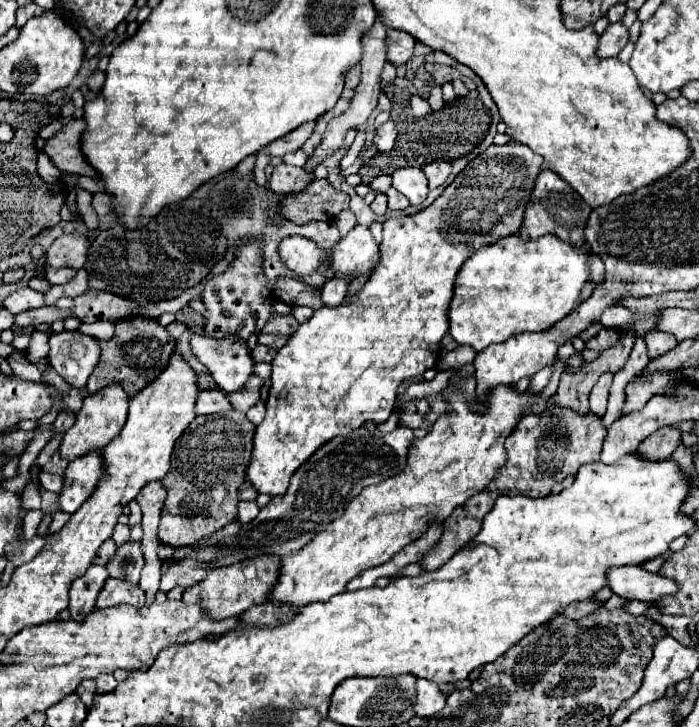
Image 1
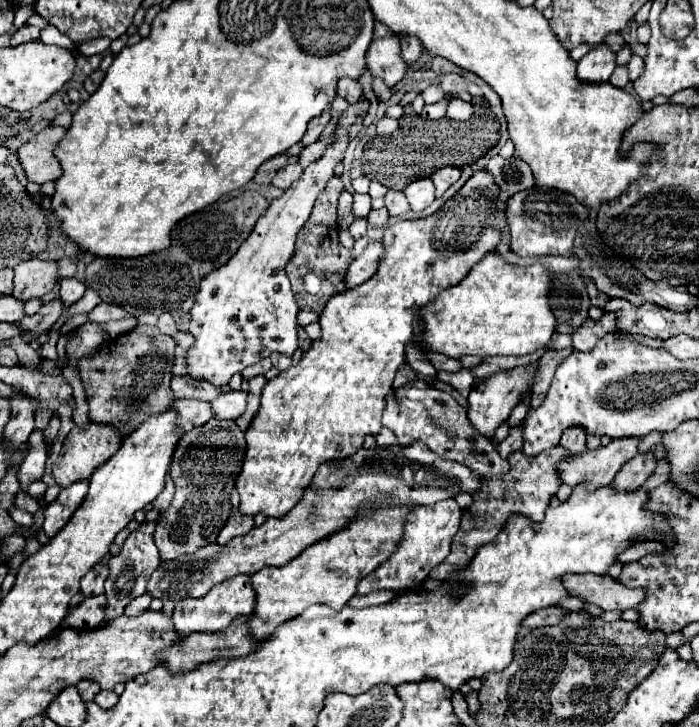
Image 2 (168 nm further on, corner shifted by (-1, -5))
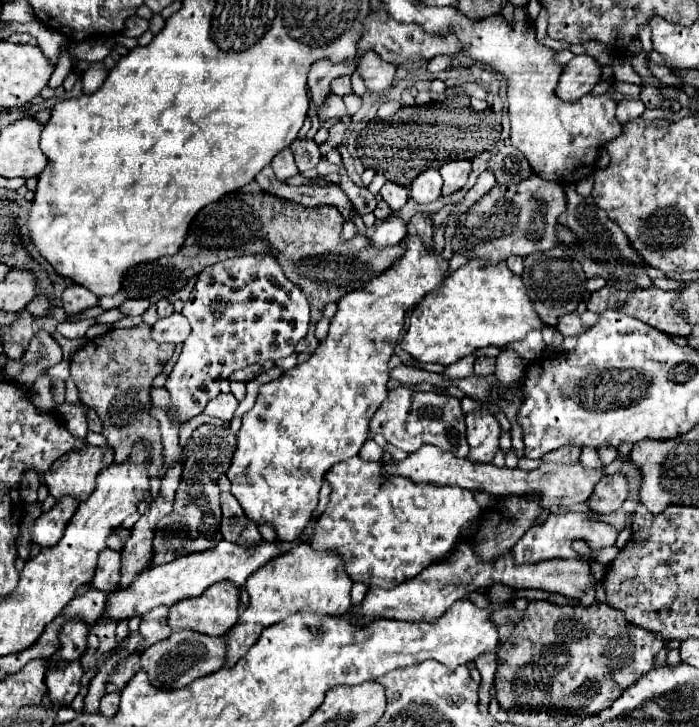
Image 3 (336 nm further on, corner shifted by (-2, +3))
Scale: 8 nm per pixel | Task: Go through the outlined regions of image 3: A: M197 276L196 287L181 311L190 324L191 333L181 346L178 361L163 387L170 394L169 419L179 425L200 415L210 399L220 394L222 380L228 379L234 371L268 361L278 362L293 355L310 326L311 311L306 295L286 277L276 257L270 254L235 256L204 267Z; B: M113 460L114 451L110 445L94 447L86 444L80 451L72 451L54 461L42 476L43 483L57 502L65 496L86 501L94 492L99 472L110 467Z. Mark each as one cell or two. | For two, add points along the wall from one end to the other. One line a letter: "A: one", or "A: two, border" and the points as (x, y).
A: one
B: one

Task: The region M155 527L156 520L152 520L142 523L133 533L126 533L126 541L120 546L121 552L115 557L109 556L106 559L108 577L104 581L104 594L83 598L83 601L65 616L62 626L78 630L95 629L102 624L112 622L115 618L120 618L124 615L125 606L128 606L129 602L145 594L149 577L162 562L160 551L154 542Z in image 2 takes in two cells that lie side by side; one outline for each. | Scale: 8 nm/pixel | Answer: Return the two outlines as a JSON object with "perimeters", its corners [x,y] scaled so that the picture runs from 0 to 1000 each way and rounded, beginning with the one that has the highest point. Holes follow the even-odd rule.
{"perimeters":[[[[217,715],[210,719],[203,719],[199,728],[190,730],[190,733],[182,732],[180,744],[172,751],[173,759],[165,766],[153,766],[152,776],[155,777],[155,794],[153,798],[149,799],[149,817],[152,818],[152,847],[149,858],[160,856],[165,850],[172,850],[173,846],[177,846],[179,834],[183,834],[185,828],[189,828],[190,824],[199,823],[200,818],[207,817],[213,794],[232,773],[229,758],[226,758],[226,752],[222,751],[220,746],[222,725],[223,715]]],[[[130,818],[97,842],[89,861],[112,867],[136,865],[149,858],[152,847],[152,818]]]]}

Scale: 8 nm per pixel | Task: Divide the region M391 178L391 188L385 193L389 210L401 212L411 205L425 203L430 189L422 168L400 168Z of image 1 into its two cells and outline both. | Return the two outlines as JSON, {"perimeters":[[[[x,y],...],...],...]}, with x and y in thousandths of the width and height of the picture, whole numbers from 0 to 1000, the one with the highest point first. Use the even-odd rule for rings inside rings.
{"perimeters":[[[[578,230],[567,234],[559,241],[561,253],[565,261],[578,267],[587,282],[601,282],[608,279],[608,272],[614,267],[614,250],[607,241],[604,231]]],[[[564,257],[557,259],[557,261],[552,263],[551,270],[554,270],[557,289],[574,292],[588,283],[584,272],[581,272],[578,267],[569,264],[569,261],[565,261]]]]}

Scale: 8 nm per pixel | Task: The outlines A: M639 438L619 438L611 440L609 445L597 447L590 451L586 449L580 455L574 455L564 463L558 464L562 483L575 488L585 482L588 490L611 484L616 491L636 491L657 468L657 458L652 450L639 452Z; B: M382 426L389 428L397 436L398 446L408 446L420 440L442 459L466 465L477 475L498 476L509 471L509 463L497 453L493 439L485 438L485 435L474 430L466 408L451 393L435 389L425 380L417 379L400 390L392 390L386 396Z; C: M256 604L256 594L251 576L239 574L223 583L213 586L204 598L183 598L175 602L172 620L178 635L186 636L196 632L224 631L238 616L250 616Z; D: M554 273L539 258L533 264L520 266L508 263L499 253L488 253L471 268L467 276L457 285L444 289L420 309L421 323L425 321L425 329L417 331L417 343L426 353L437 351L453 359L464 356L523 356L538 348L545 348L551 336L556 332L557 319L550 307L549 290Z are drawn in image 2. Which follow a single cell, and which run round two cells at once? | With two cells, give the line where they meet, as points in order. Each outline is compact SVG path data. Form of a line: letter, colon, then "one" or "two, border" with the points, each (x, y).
A: two, border (638, 452), (618, 470), (610, 481), (611, 483)
B: one
C: one
D: one

